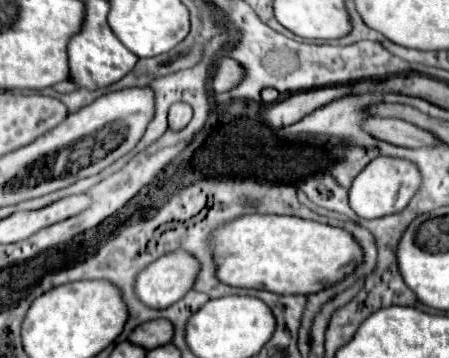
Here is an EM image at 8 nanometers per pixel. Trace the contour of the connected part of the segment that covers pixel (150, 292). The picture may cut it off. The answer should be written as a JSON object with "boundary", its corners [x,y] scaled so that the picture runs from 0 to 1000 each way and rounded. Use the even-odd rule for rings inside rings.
{"boundary":[[[381,704],[381,709],[367,709],[359,721],[350,721],[327,749],[318,749],[305,765],[305,782],[296,793],[296,810],[301,810],[301,827],[327,860],[363,866],[363,860],[390,849],[394,838],[403,838],[425,810],[439,760],[443,760],[443,732],[425,709],[416,709],[416,704]]]}

